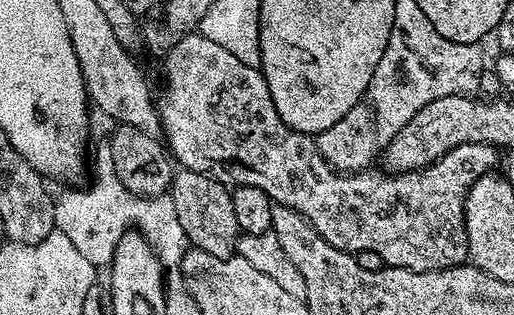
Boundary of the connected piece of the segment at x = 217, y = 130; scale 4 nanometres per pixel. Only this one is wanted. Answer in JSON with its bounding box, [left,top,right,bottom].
[158,31,497,273]

